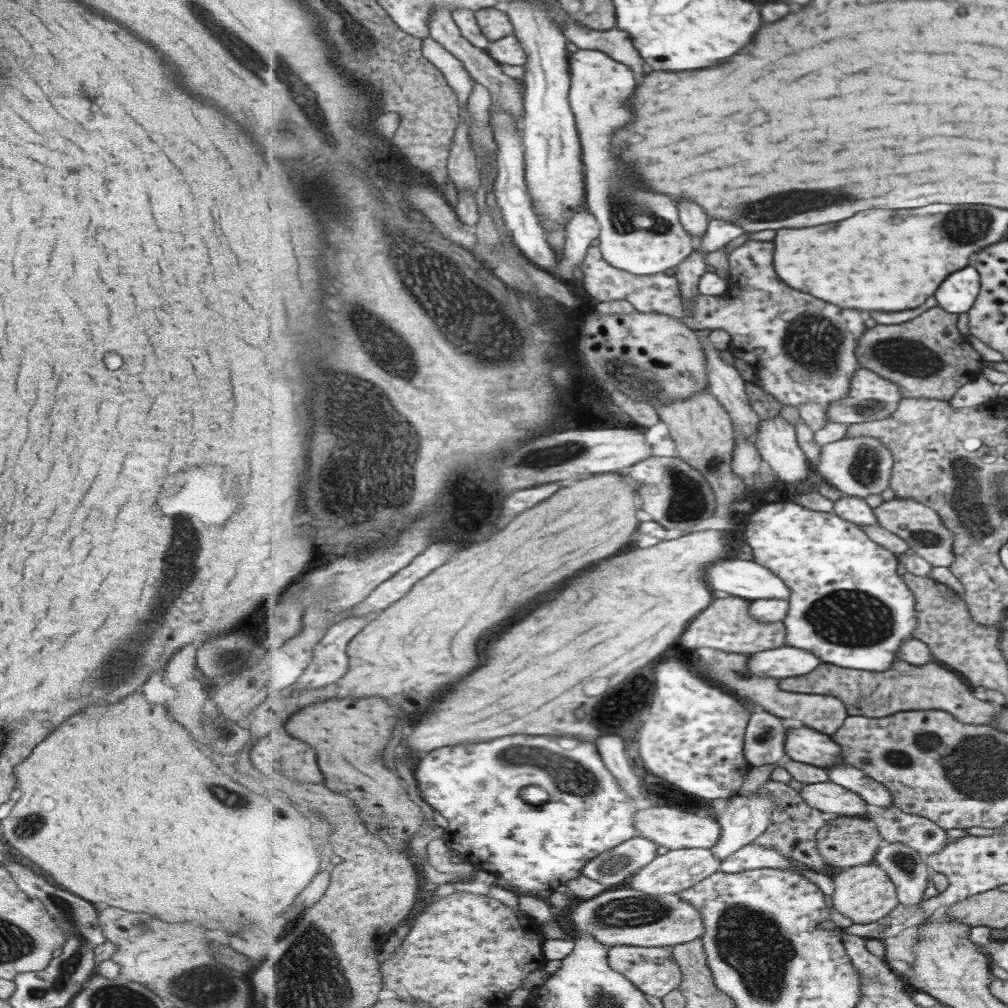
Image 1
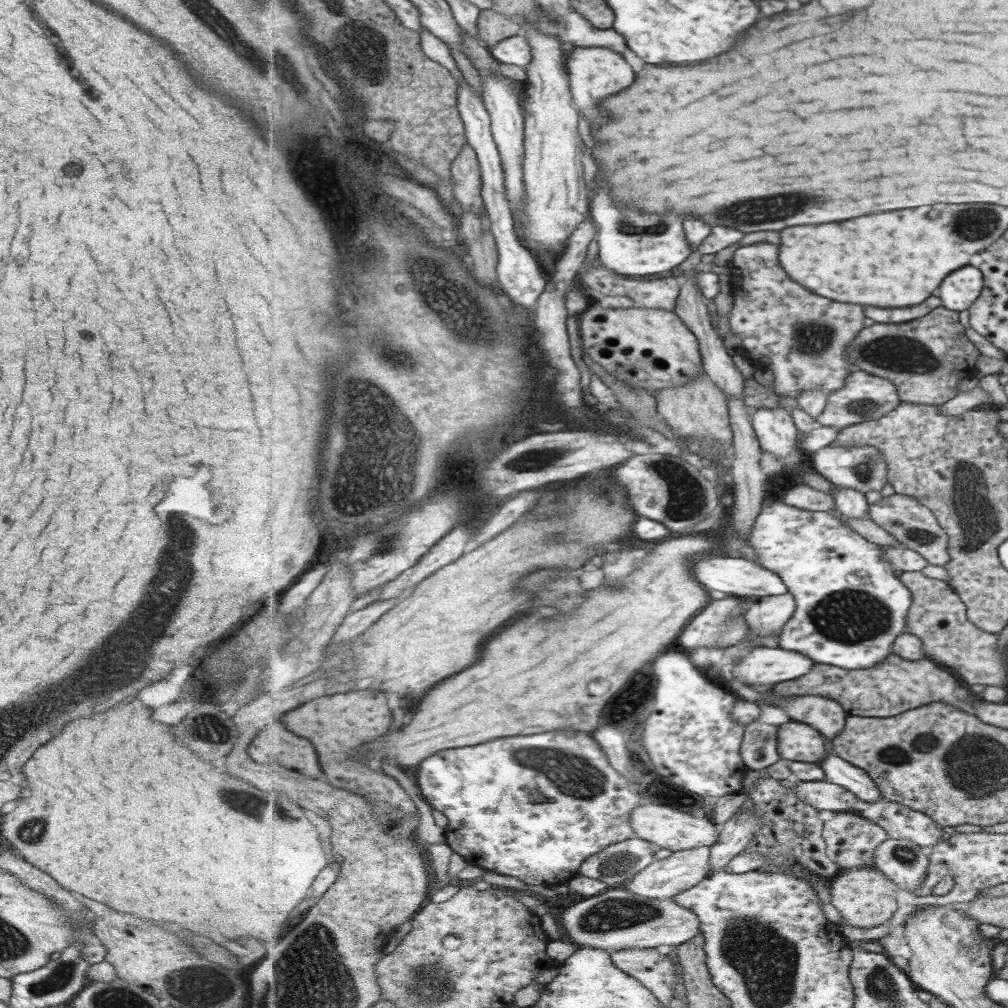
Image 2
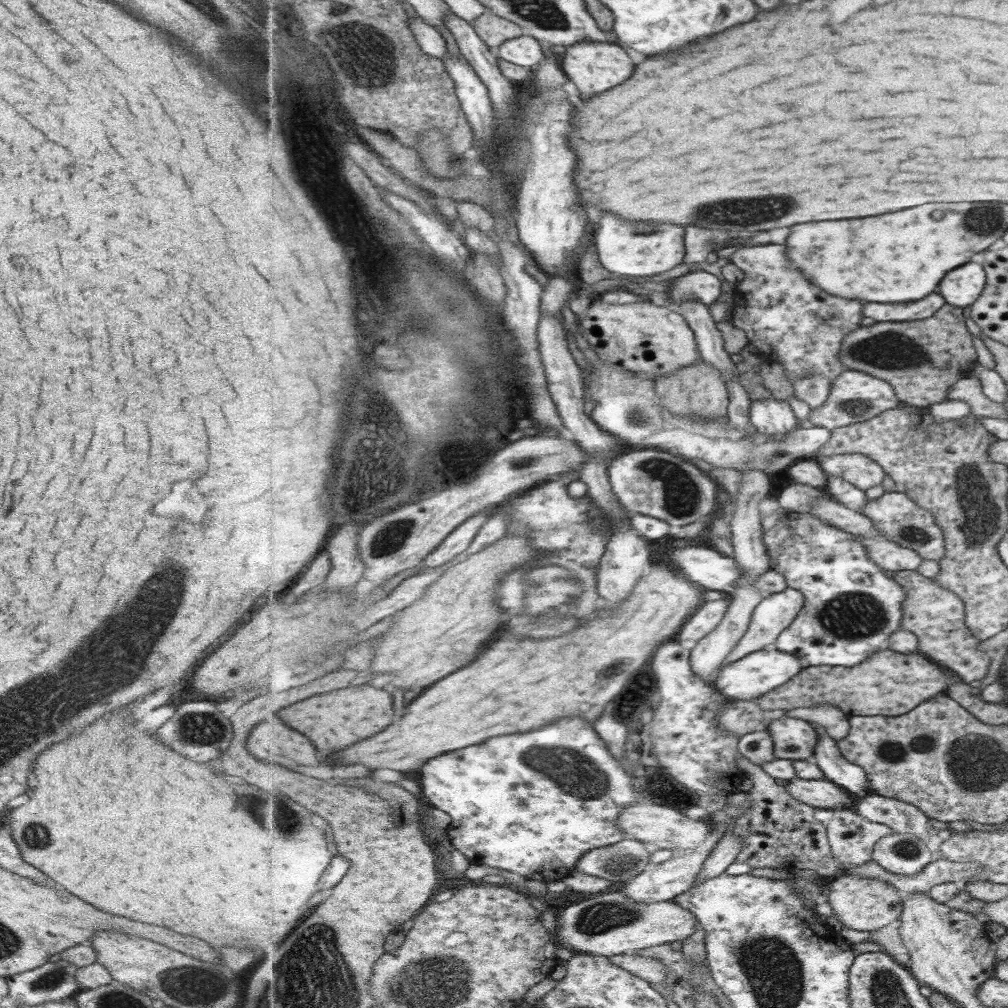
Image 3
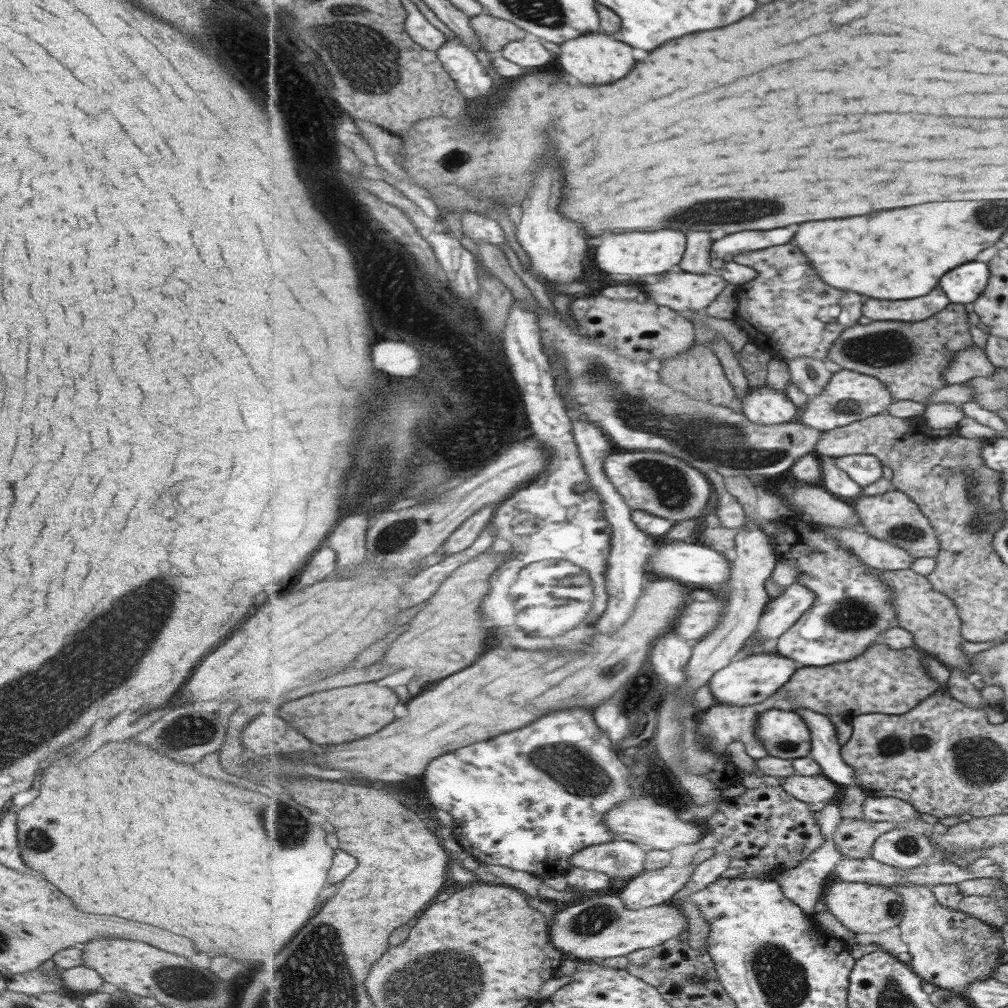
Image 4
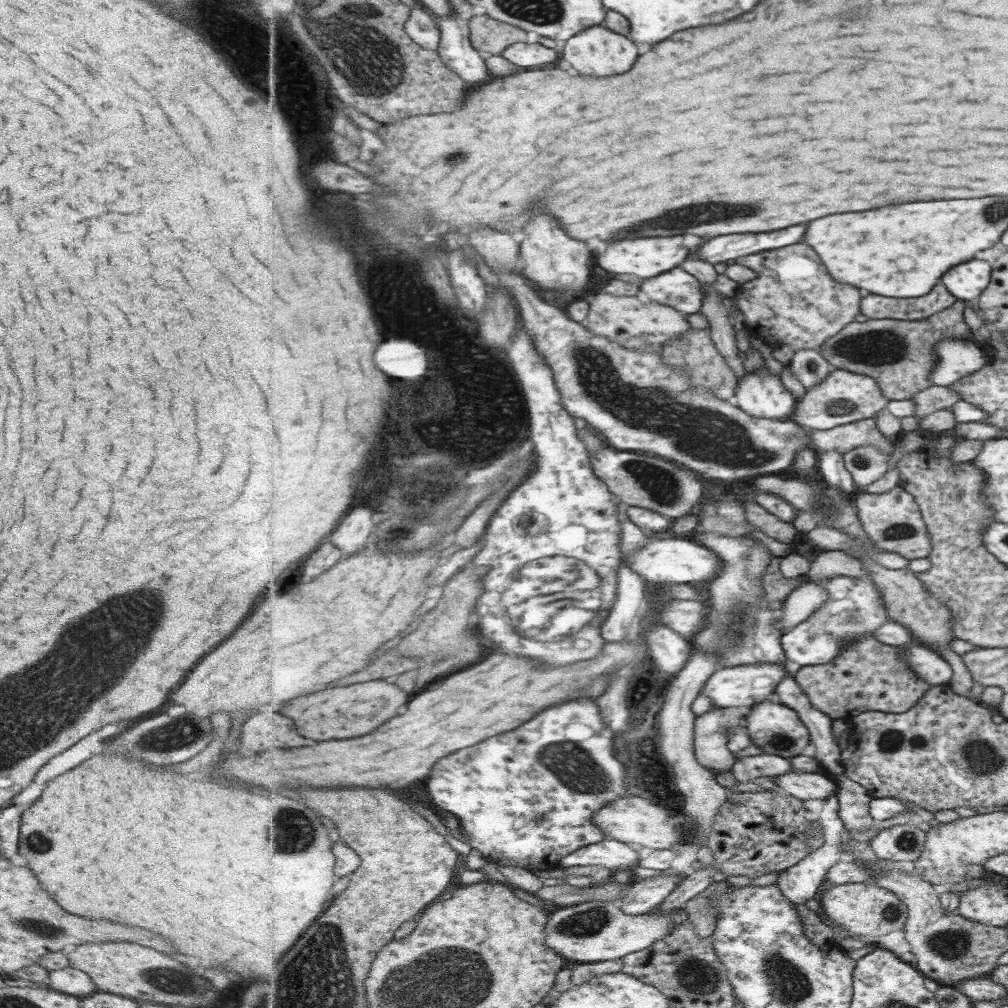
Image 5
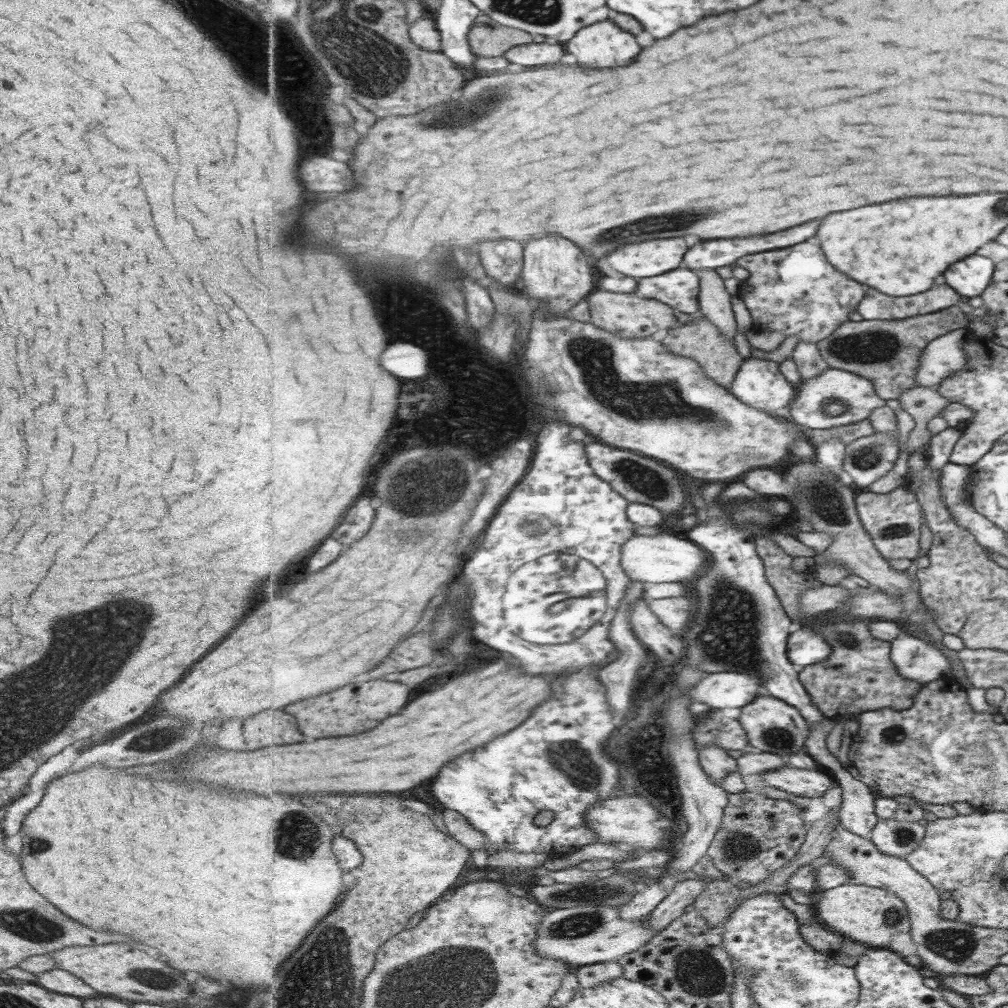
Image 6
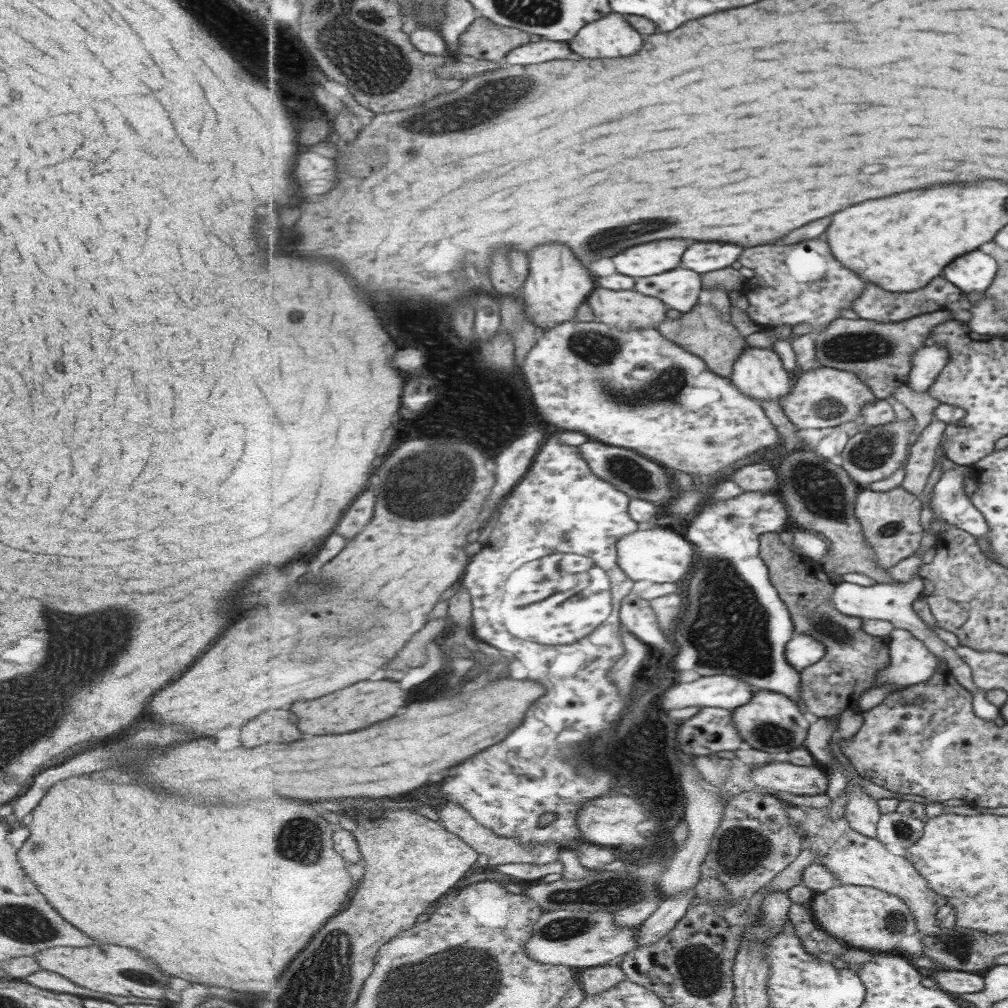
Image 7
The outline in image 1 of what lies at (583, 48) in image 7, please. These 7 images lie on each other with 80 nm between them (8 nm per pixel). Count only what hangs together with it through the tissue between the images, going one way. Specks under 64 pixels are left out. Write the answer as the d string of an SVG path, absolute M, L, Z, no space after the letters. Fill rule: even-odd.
M579 49L570 55L570 73L571 106L578 118L583 160L587 166L585 207L601 226L598 246L604 259L615 268L640 276L662 273L685 263L694 254L694 238L691 232L683 234L679 206L669 196L647 192L639 186L637 176L625 172L627 166L619 164L611 152L615 130L631 122L633 112L625 108L625 102L635 94L637 86L632 68L602 50ZM665 224L669 224L669 230L661 234L663 238L651 240L657 228Z

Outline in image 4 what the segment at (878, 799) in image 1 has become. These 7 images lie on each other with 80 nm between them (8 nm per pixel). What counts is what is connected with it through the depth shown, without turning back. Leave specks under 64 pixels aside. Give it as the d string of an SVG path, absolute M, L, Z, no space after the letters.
M799 708L798 714L805 720L811 730L811 735L813 735L812 750L809 757L821 766L823 775L832 781L836 781L839 785L857 785L859 787L860 784L856 781L857 771L845 763L842 756L843 745L839 742L837 730L835 730L830 718L827 718L825 714L819 714L805 708Z

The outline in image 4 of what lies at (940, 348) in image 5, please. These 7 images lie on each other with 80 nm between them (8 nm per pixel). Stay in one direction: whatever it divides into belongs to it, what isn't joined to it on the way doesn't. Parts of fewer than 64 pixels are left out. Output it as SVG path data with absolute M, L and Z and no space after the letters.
M977 345L970 347L961 352L955 352L949 366L942 370L942 380L947 385L959 384L973 377L987 376L994 371L984 350L979 350Z

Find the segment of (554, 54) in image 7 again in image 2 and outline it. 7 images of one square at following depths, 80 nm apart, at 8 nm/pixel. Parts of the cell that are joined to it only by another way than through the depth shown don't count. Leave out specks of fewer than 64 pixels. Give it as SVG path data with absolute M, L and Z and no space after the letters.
M525 34L502 40L491 47L492 55L500 62L528 67L534 60L534 50Z

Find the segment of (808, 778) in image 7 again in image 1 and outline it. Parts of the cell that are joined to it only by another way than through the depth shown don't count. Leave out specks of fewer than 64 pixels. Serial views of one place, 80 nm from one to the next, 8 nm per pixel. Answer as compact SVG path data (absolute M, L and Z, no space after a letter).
M831 780L804 785L801 793L809 806L821 810L821 812L834 812L837 816L864 818L867 818L867 814L869 814L867 812L869 810L868 802L864 798Z

